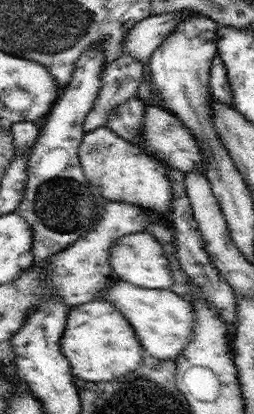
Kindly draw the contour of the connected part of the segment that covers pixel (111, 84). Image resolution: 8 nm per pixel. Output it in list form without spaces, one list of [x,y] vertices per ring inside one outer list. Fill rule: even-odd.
[[[122,54],[106,63],[106,71],[101,75],[99,95],[83,122],[85,133],[105,126],[109,116],[119,108],[119,104],[137,97],[139,83],[146,73],[147,65],[129,54]]]

